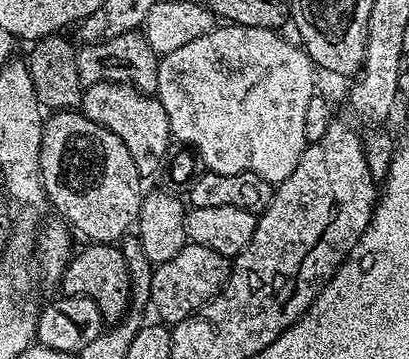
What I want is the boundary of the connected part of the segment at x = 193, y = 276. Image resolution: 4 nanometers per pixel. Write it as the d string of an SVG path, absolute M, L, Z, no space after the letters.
M191 242L183 246L173 260L165 260L155 266L153 288L151 289L151 306L159 313L158 321L163 324L174 324L185 320L190 314L211 302L223 290L227 278L231 275L232 259L213 252L201 244Z

